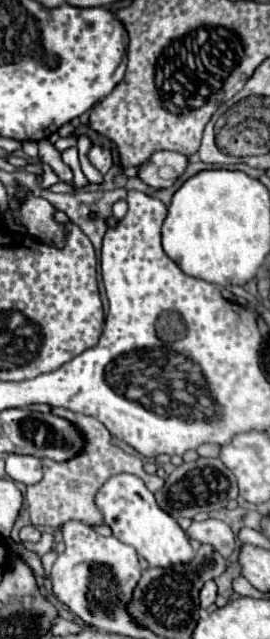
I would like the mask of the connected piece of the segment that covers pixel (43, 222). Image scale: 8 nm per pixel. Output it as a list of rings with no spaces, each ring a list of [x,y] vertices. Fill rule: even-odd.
[[[16,191],[16,195],[24,199],[20,217],[22,217],[22,223],[28,227],[28,233],[44,243],[56,243],[58,247],[62,247],[64,245],[64,225],[58,225],[52,219],[54,205],[26,191]]]

